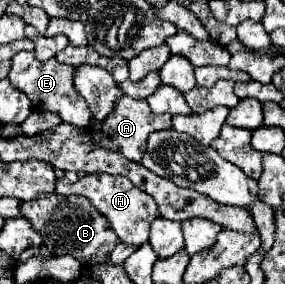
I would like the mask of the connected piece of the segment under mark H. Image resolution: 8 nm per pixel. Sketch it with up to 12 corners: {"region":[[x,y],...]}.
{"region":[[123,176],[57,180],[87,198],[123,244],[143,246],[159,216],[155,200]]}

